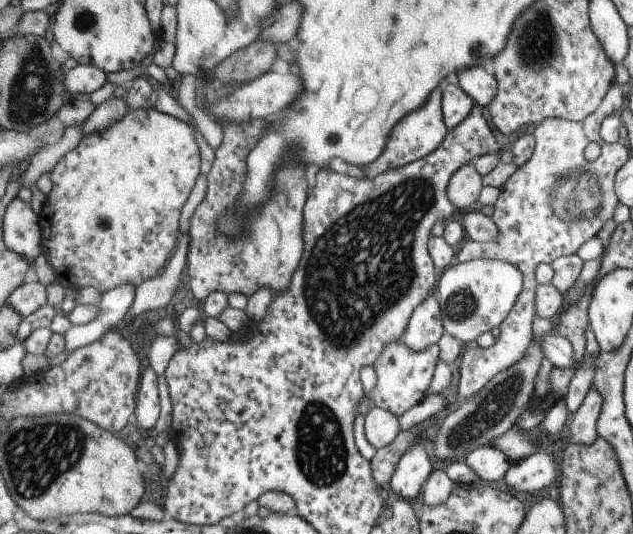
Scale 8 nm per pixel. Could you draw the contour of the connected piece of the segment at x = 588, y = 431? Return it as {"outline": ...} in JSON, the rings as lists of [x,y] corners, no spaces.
{"outline":[[[592,386],[588,388],[586,395],[578,409],[572,413],[572,421],[569,425],[569,439],[566,443],[589,444],[596,436],[595,423],[600,413],[601,397]]]}

